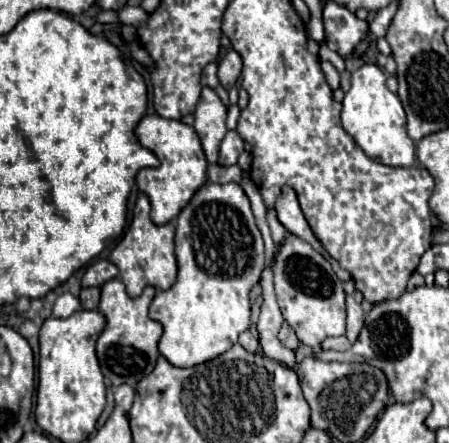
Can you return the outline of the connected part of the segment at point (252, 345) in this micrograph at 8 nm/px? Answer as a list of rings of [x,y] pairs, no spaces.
[[[252,327],[252,329],[248,329],[248,331],[244,331],[242,335],[240,335],[240,345],[246,349],[246,351],[250,351],[250,353],[258,353],[258,333],[256,333],[256,329]]]

